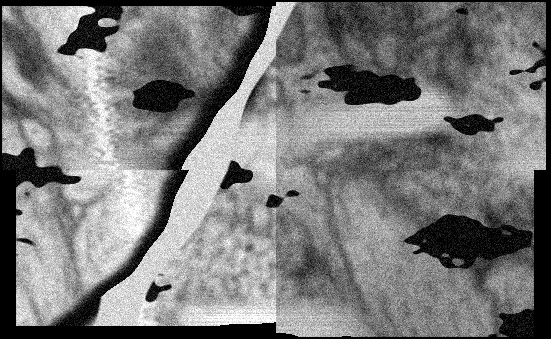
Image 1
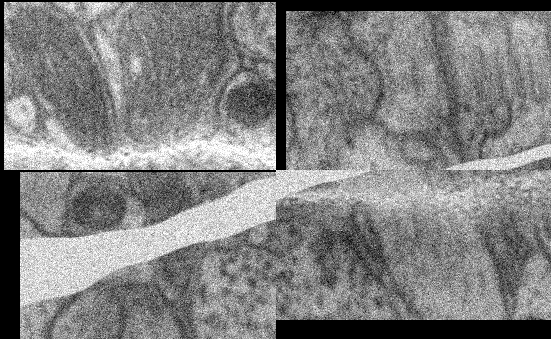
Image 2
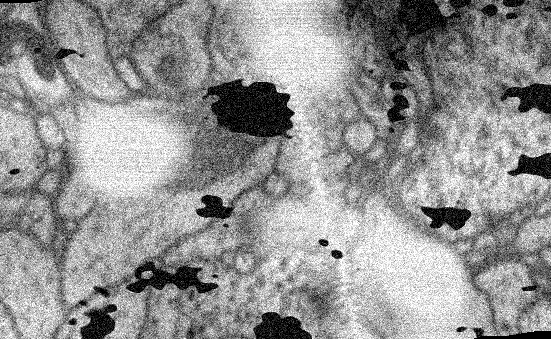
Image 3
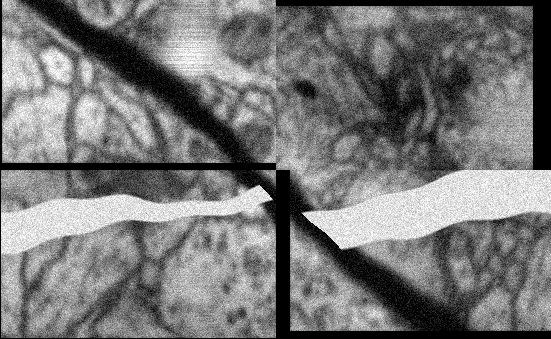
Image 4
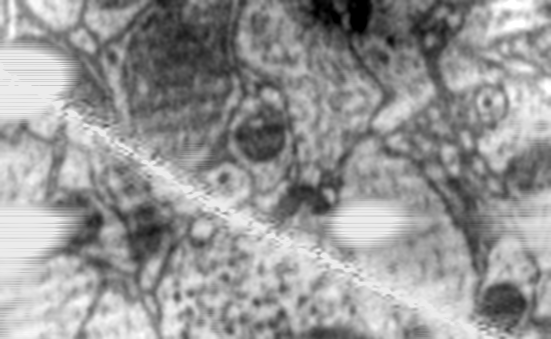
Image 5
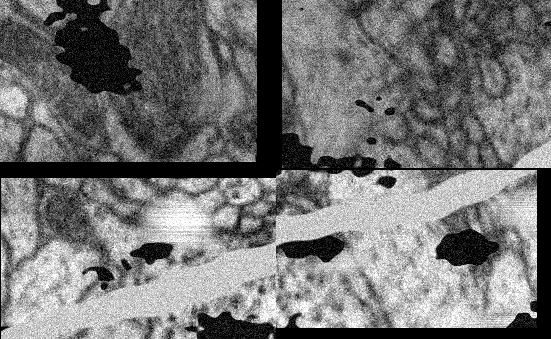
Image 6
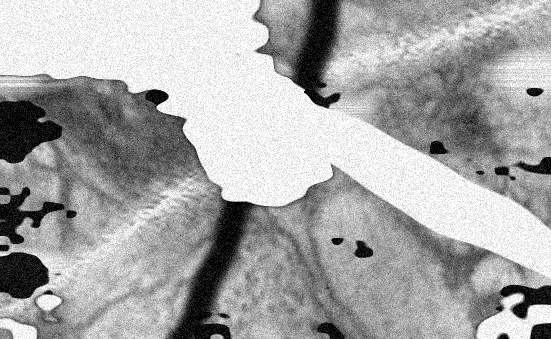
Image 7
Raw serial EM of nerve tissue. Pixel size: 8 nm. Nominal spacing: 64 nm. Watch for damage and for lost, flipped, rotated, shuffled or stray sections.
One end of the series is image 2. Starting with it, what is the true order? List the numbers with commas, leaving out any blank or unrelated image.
2, 5, 6, 4, 7, 1, 3

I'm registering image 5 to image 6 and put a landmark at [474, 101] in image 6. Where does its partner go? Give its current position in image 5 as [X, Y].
[468, 122]

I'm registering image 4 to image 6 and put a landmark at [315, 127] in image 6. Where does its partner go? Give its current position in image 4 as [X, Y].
[277, 157]

